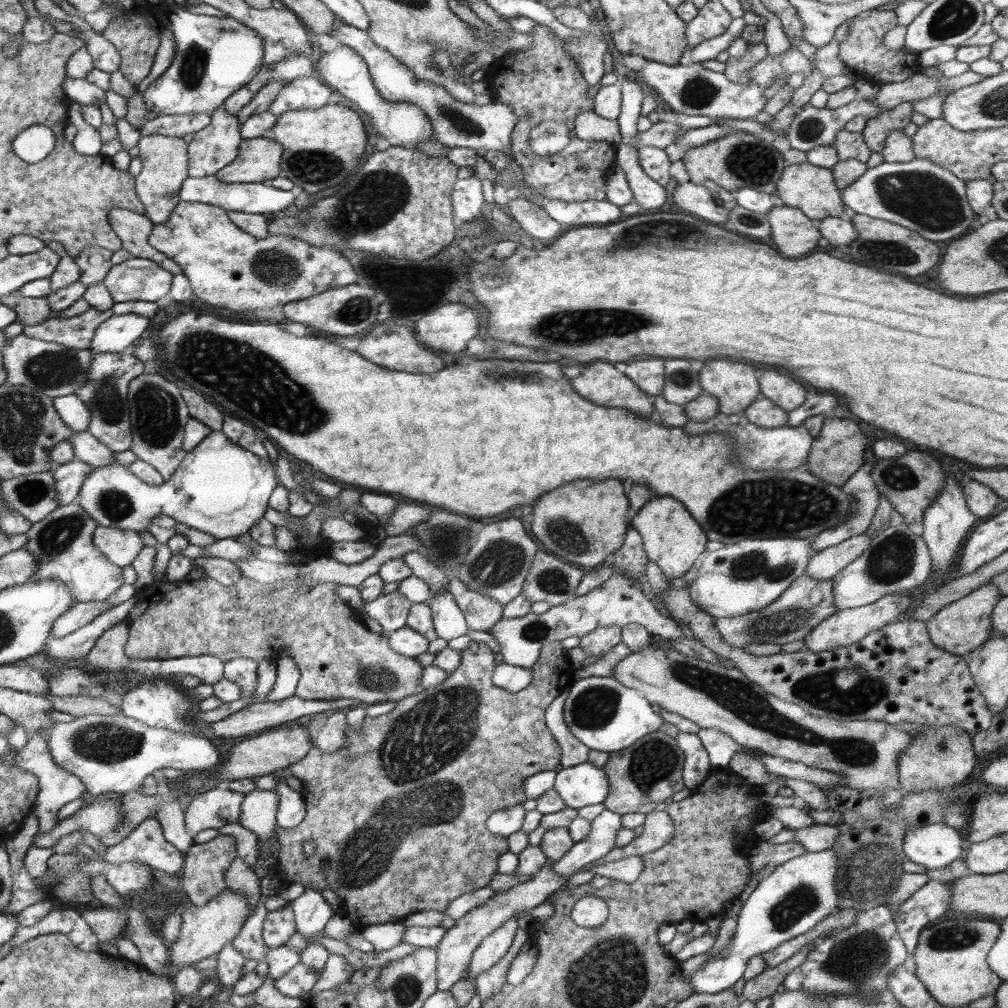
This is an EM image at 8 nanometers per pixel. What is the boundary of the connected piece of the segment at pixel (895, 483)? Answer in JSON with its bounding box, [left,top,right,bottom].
[871,450,946,525]

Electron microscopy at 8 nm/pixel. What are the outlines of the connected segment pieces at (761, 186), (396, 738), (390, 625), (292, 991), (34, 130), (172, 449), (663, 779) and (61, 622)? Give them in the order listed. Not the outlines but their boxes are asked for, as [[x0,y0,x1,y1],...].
[[682,132,789,195],[276,641,574,930],[359,590,413,633],[272,962,320,998],[12,124,54,164],[127,371,191,481],[601,730,685,815],[51,601,110,638]]

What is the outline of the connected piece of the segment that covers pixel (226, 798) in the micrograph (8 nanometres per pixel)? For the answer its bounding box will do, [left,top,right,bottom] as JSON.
[183,786,244,836]

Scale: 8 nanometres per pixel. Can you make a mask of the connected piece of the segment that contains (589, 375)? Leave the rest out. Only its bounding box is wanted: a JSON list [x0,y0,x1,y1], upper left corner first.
[572,362,655,417]

